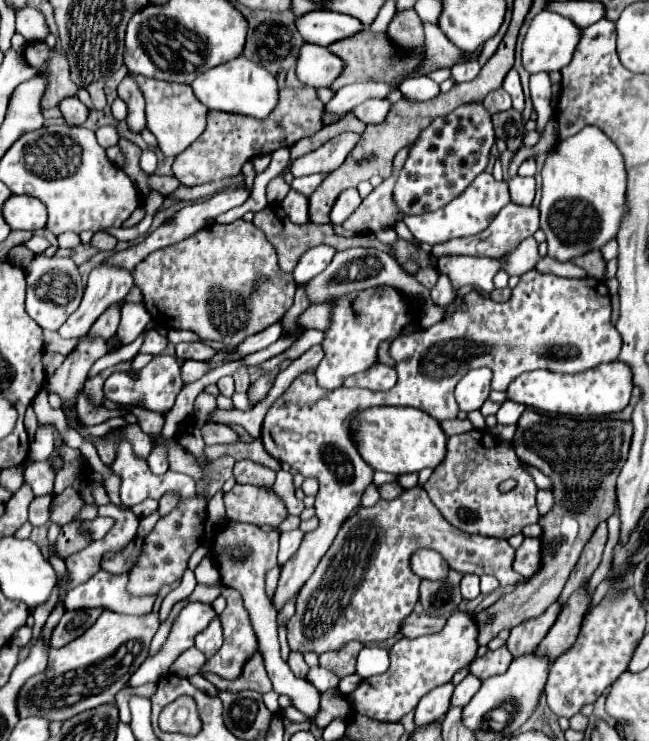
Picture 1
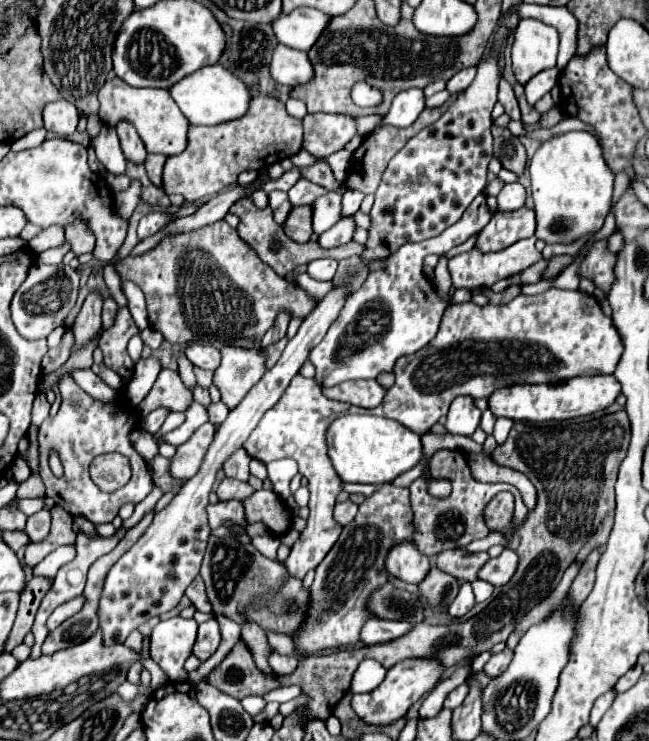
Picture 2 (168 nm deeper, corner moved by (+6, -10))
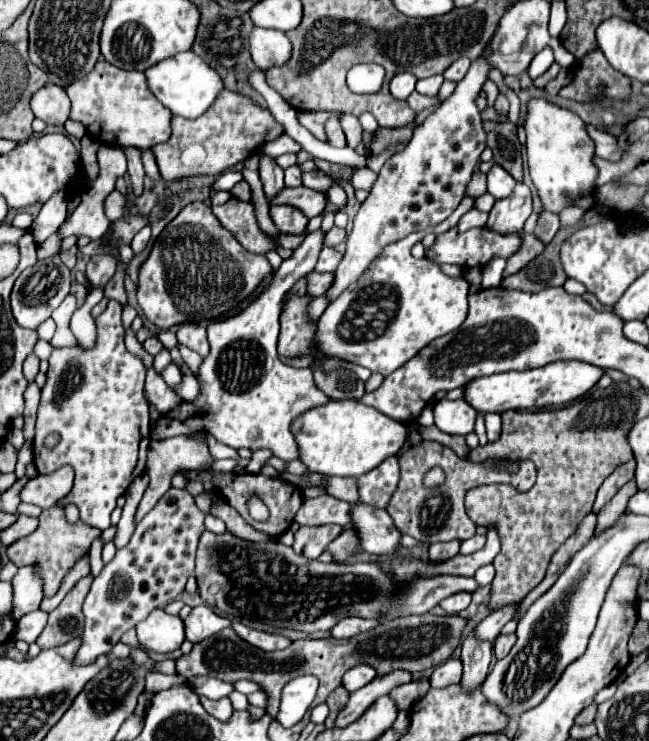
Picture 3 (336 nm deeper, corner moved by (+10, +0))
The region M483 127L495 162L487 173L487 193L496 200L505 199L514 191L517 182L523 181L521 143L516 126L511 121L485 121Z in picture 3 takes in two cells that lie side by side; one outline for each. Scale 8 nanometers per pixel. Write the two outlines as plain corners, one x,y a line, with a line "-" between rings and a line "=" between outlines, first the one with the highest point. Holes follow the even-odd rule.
485,121
483,127
487,134
487,147
493,152
495,164
503,167
517,182
522,182
523,159
516,126
511,121
503,123
=
494,164
487,173
487,193
497,199
505,199
514,191
517,181
503,167

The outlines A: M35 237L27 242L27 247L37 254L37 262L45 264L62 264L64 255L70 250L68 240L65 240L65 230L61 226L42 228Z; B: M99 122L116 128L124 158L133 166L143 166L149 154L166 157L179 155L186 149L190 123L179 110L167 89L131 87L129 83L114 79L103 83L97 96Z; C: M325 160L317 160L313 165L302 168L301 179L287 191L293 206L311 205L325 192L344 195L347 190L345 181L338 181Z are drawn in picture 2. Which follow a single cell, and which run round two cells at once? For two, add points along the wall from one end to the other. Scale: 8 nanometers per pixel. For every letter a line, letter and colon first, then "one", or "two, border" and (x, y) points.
A: two, border (64, 239), (57, 246), (37, 254)
B: two, border (116, 127), (121, 121), (127, 121), (137, 133), (148, 154)
C: two, border (301, 176), (303, 175), (325, 191)

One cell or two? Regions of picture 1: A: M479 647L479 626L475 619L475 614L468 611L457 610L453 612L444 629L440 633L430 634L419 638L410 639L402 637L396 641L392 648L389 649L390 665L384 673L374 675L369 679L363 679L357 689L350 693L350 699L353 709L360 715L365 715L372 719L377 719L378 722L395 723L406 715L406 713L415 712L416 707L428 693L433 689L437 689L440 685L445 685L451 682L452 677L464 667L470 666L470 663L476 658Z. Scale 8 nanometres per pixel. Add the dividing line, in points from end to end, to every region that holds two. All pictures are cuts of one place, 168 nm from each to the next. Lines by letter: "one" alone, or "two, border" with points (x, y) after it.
A: one

